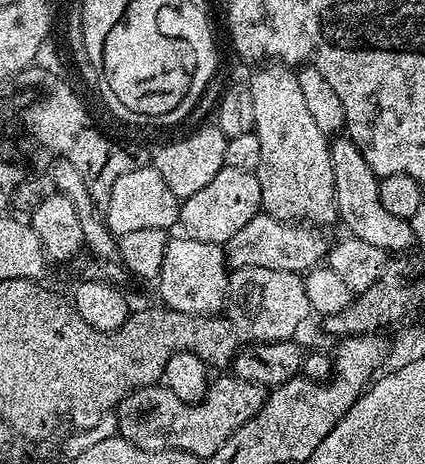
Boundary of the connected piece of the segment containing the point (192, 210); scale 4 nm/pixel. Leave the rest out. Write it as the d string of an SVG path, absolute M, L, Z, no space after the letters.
M225 166L220 169L220 173L216 173L216 177L212 177L212 181L208 181L208 185L204 185L204 189L199 189L197 193L192 193L192 197L181 200L178 223L185 238L225 245L261 211L262 198L257 174Z

